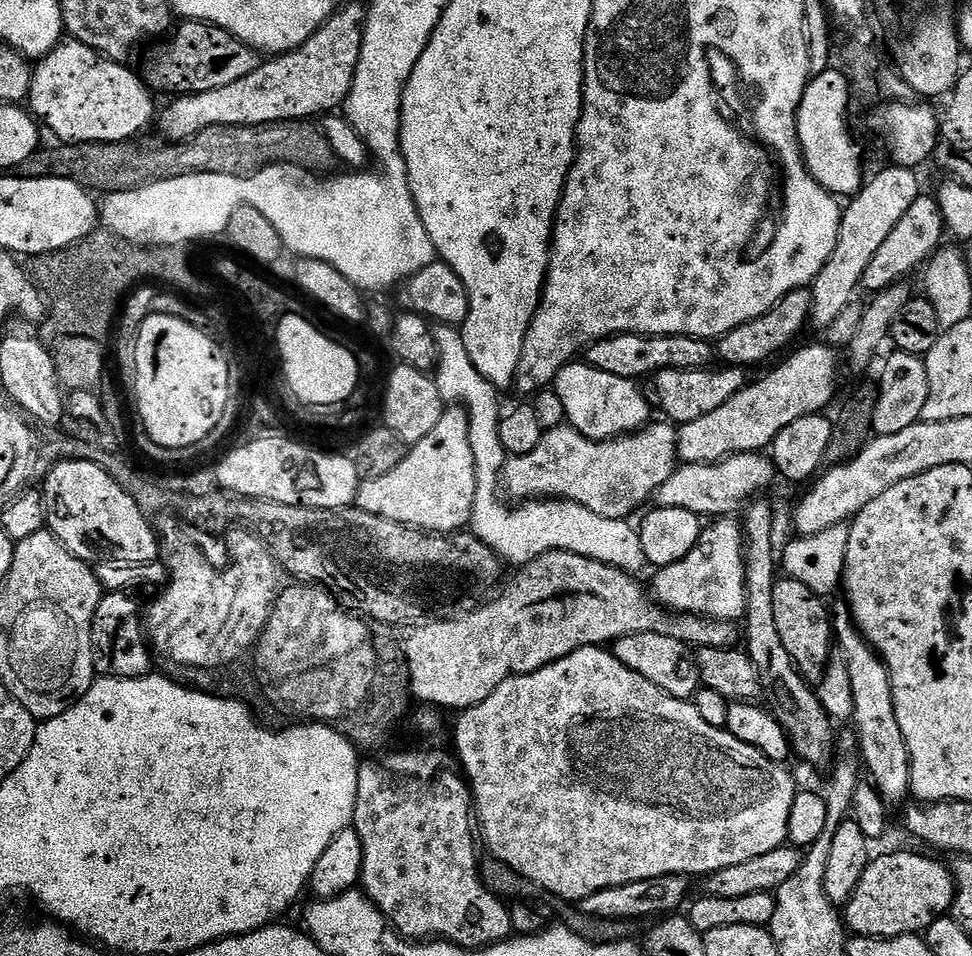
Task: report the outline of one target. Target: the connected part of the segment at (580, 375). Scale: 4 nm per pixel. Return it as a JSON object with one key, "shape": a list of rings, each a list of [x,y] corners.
{"shape":[[[573,362],[564,365],[556,375],[554,391],[562,398],[565,421],[578,430],[578,434],[591,440],[612,440],[615,436],[639,432],[653,419],[653,405],[640,386],[637,381],[606,374],[606,370],[594,370],[583,362]]]}

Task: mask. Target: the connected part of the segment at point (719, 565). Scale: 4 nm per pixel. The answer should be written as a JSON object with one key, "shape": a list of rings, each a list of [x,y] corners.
{"shape":[[[716,518],[712,524],[701,531],[698,542],[682,562],[674,562],[670,566],[659,569],[655,573],[650,591],[656,601],[669,612],[685,612],[695,616],[706,616],[710,620],[731,620],[733,622],[743,621],[746,610],[746,570],[744,562],[746,559],[746,533],[739,519]]]}

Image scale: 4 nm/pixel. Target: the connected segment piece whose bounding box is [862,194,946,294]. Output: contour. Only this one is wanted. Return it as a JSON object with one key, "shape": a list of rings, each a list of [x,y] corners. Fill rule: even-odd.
{"shape":[[[921,194],[914,206],[910,206],[910,210],[902,214],[902,222],[894,226],[894,231],[886,237],[886,242],[882,242],[882,247],[879,248],[878,254],[874,254],[870,266],[866,266],[863,291],[875,294],[892,284],[907,281],[908,275],[915,268],[923,269],[932,259],[932,255],[945,243],[944,236],[946,237],[946,229],[939,202],[936,201],[935,195]]]}

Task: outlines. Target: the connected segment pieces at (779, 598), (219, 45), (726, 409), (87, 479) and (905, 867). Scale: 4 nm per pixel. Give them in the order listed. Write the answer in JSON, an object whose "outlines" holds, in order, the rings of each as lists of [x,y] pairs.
{"outlines":[[[[789,578],[777,579],[774,586],[774,619],[778,626],[778,635],[786,645],[786,651],[794,666],[800,671],[806,683],[818,686],[822,682],[824,668],[829,656],[834,652],[834,633],[832,616],[825,601],[817,596],[814,590],[802,582]]],[[[184,20],[181,25],[163,42],[152,46],[157,48],[149,50],[142,71],[149,89],[165,88],[171,94],[218,90],[230,86],[230,82],[238,82],[238,78],[246,78],[246,74],[256,69],[256,49],[244,44],[238,37],[201,20]]],[[[821,342],[821,344],[808,344],[805,348],[798,349],[797,352],[791,352],[789,351],[783,357],[785,360],[777,368],[769,367],[767,369],[769,372],[761,380],[753,379],[745,388],[738,390],[738,394],[730,398],[730,402],[718,406],[718,410],[705,414],[704,417],[694,422],[679,425],[676,434],[677,457],[686,464],[717,464],[727,456],[737,456],[743,452],[763,453],[771,449],[772,440],[778,438],[778,434],[786,430],[790,422],[798,422],[798,418],[803,416],[823,413],[824,407],[836,396],[837,349]]],[[[61,460],[49,469],[42,483],[47,531],[55,534],[80,560],[95,561],[96,552],[109,556],[112,559],[109,561],[117,565],[154,564],[161,559],[162,542],[160,546],[160,540],[152,529],[153,521],[144,516],[138,508],[138,502],[102,466],[90,460]]],[[[888,852],[877,860],[869,859],[854,894],[843,905],[842,919],[858,936],[894,938],[924,934],[935,920],[943,920],[951,913],[955,890],[951,871],[939,868],[930,857],[916,852]]]]}

